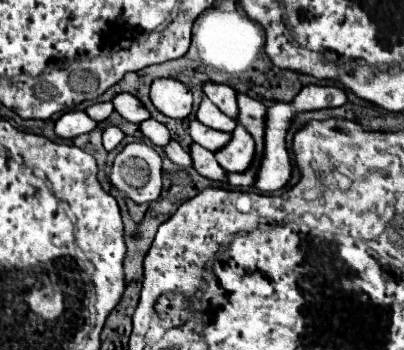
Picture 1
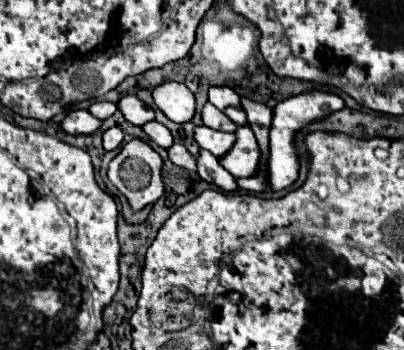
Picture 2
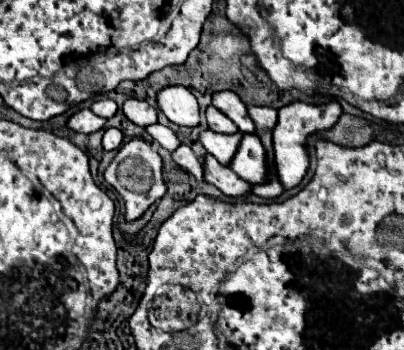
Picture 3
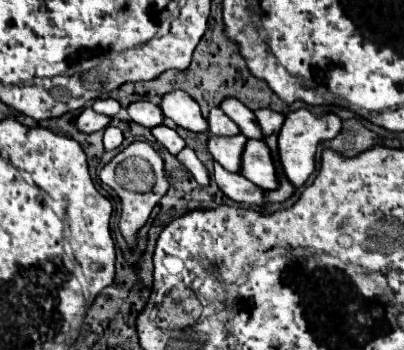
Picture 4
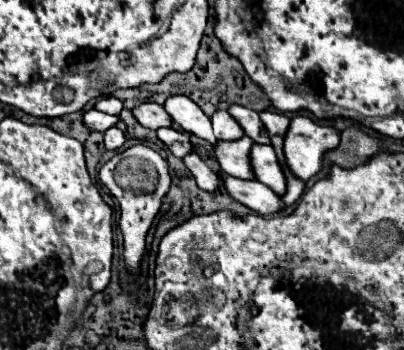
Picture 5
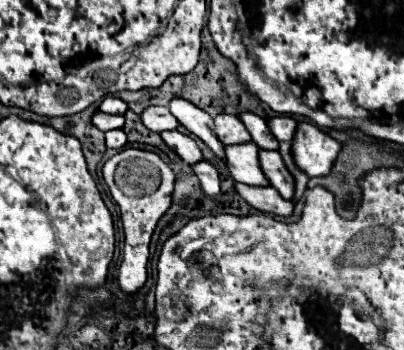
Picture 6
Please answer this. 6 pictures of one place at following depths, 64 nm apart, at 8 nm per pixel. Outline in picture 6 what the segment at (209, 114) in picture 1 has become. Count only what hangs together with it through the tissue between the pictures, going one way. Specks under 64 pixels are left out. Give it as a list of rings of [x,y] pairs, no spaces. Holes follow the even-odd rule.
[[[218,114],[214,122],[216,122],[216,134],[226,146],[230,146],[230,144],[246,144],[246,142],[252,140],[250,132],[246,130],[246,126],[242,124],[242,120],[238,116]]]

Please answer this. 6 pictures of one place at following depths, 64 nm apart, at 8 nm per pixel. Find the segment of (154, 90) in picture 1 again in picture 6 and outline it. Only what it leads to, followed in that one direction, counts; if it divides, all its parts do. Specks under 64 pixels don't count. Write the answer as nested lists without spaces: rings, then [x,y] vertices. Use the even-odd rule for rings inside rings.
[[[174,98],[170,102],[170,112],[178,118],[178,122],[182,126],[186,126],[194,136],[198,136],[220,160],[226,162],[224,156],[224,144],[218,140],[216,132],[214,132],[214,120],[200,108],[196,108],[192,102],[188,100],[180,100]]]

